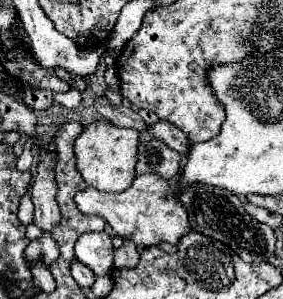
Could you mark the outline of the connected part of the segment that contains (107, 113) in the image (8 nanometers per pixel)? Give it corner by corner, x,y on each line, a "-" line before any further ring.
98,97
96,103
94,103
94,107
96,107
96,111
98,111
106,121
110,121
110,123
116,125
116,127
128,127
128,129
134,129
134,131
138,131
138,133
148,131
148,125
140,119
140,115
138,115
132,107
124,107
124,105
116,107
116,105
112,105
106,97

